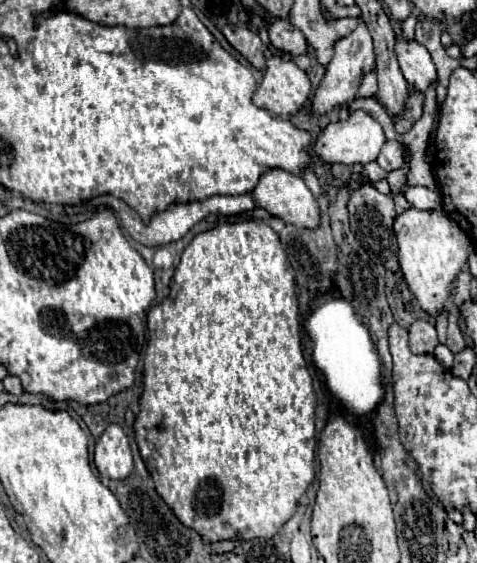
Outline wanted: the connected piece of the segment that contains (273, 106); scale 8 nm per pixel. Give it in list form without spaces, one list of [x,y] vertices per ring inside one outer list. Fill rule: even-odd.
[[[269,58],[263,82],[259,84],[253,104],[275,114],[293,116],[309,104],[311,80],[305,70],[297,68],[293,60]]]

